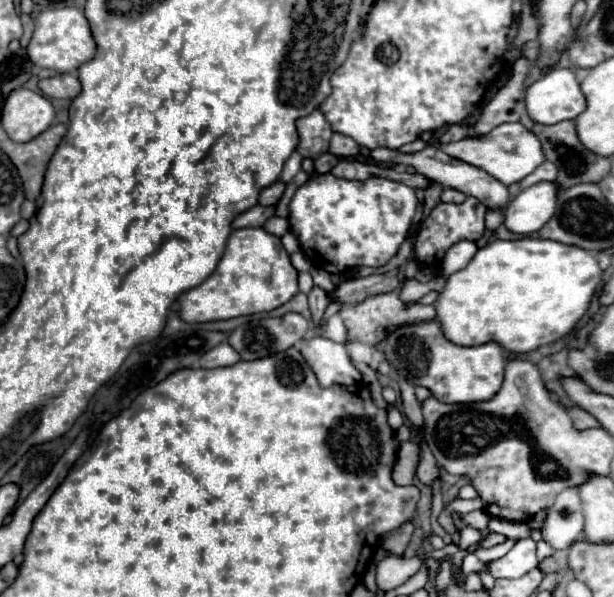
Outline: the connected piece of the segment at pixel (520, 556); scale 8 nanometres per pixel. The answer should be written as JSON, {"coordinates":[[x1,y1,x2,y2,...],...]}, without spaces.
{"coordinates":[[531,538,517,540,517,544,503,558,489,562,489,570,495,578,519,578,523,572,529,572,539,564,535,550,537,546]]}

